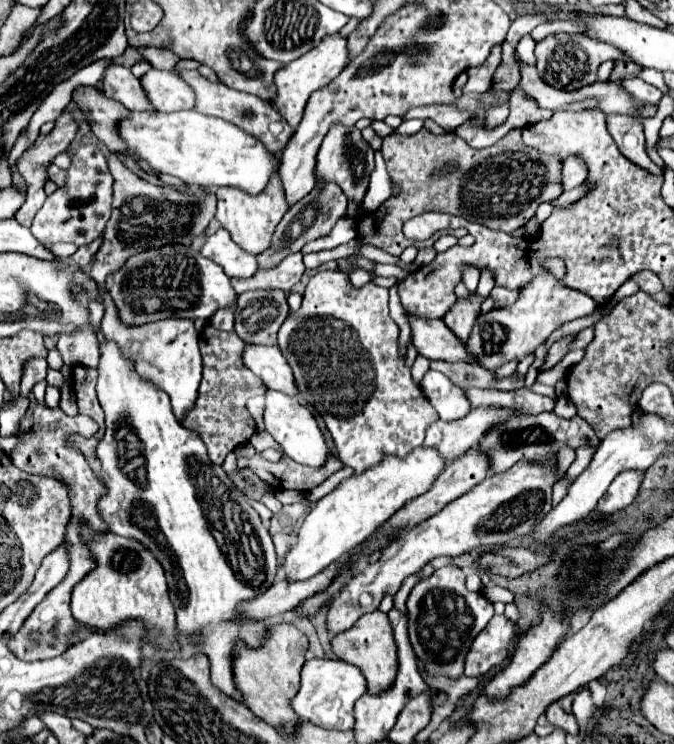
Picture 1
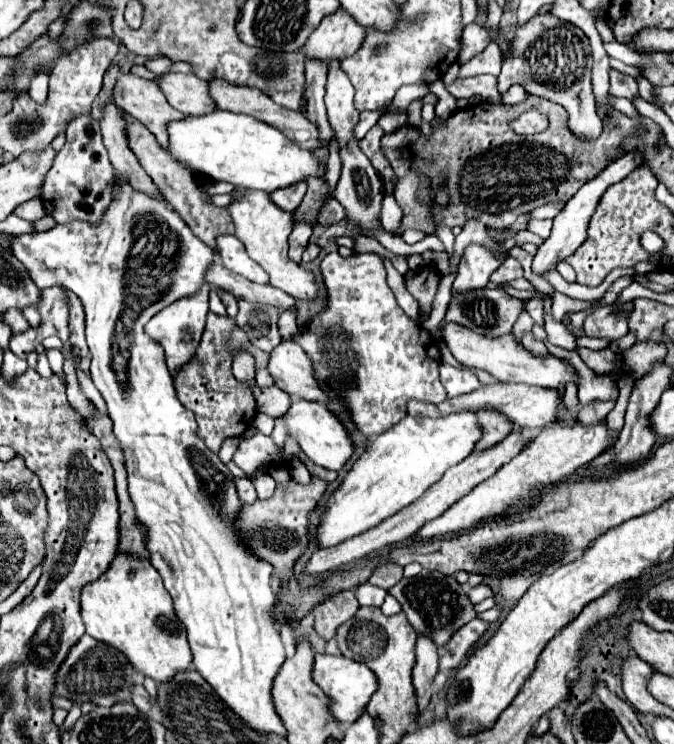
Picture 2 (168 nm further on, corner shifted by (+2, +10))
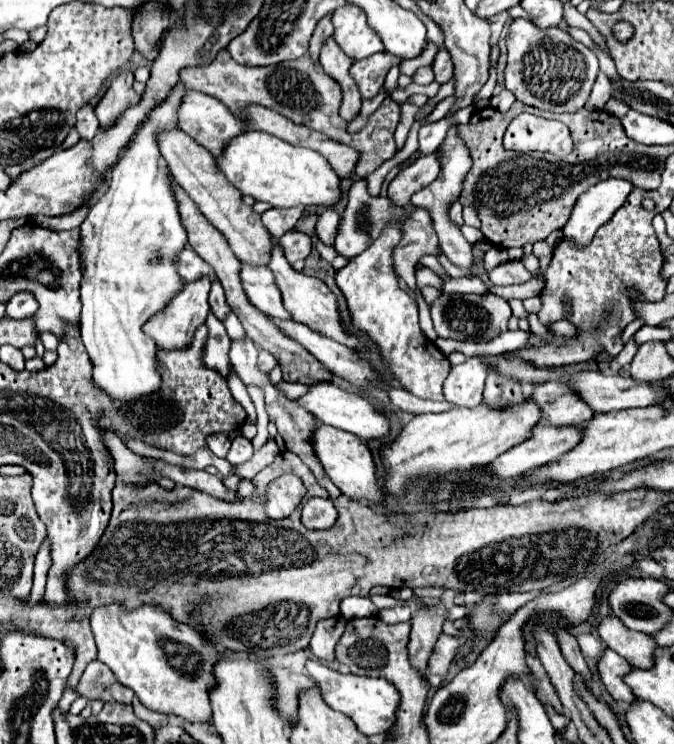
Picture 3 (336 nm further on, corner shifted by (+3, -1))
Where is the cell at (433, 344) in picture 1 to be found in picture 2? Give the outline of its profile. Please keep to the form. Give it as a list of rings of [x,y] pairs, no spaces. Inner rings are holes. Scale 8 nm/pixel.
[[[449,322],[443,326],[443,342],[451,350],[451,354],[465,366],[481,368],[489,372],[491,376],[499,378],[501,382],[523,382],[523,384],[535,384],[543,388],[559,388],[565,386],[567,382],[575,380],[577,382],[577,372],[573,366],[565,366],[559,358],[537,358],[523,346],[515,344],[513,334],[501,336],[501,338],[487,338],[487,336],[477,336],[469,328]]]

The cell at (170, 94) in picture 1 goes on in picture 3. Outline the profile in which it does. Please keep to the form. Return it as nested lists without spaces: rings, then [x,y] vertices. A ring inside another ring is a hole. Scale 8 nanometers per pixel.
[[[186,91],[186,97],[180,105],[180,111],[178,111],[178,117],[180,117],[180,129],[186,133],[186,135],[192,135],[192,139],[196,143],[200,143],[202,147],[206,147],[212,155],[220,157],[224,153],[224,147],[238,135],[246,133],[246,125],[240,123],[238,117],[234,117],[228,107],[224,107],[224,103],[220,103],[218,99],[210,97],[210,95],[204,95],[200,91]]]

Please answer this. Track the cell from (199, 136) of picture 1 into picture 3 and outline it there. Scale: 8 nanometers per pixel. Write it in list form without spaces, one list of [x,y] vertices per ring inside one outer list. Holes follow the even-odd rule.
[[[248,131],[232,139],[224,155],[216,157],[216,163],[244,195],[252,195],[272,207],[334,207],[342,197],[340,177],[320,153],[288,145],[264,131]]]

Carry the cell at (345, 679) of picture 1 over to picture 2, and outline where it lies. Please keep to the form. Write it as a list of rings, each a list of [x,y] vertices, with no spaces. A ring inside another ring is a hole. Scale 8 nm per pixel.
[[[315,654],[313,664],[313,682],[329,696],[329,712],[335,720],[351,724],[351,720],[357,720],[357,714],[361,714],[361,708],[367,706],[369,696],[377,690],[377,678],[373,672],[361,664],[353,662],[345,656],[329,656],[329,654]]]

